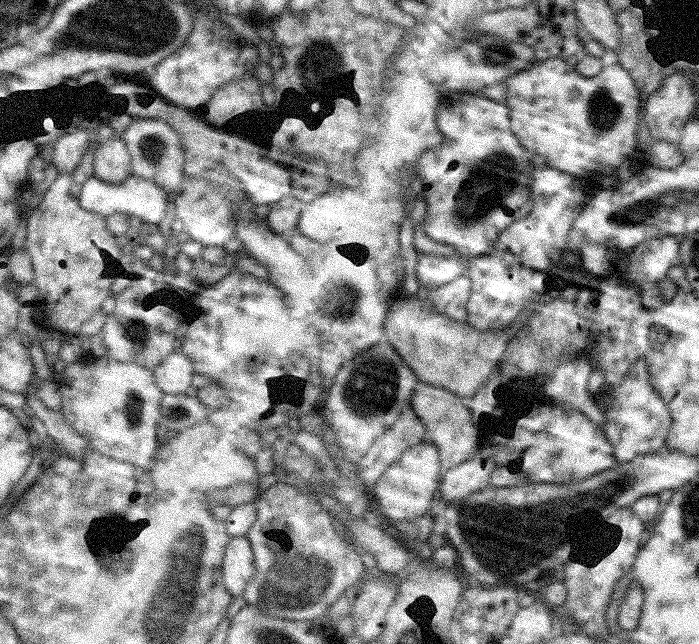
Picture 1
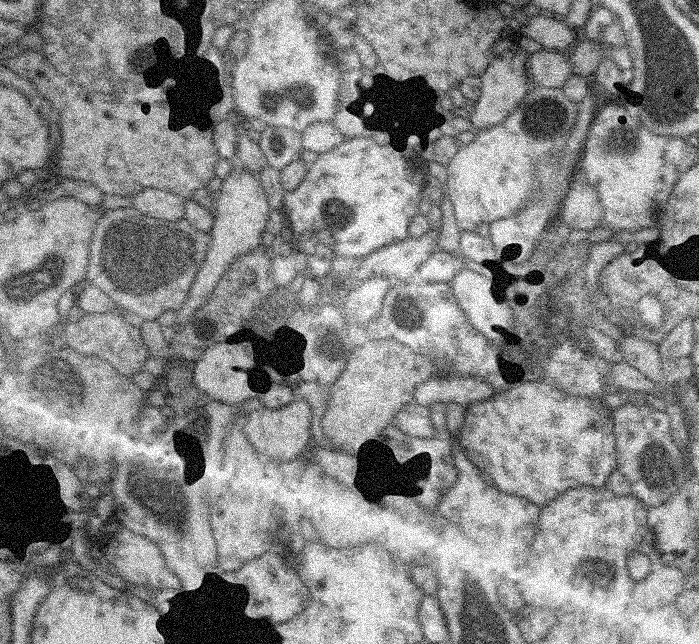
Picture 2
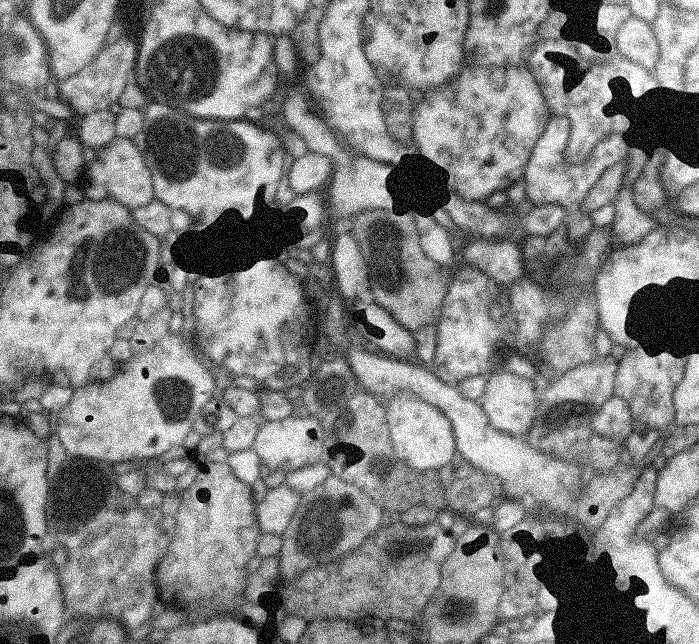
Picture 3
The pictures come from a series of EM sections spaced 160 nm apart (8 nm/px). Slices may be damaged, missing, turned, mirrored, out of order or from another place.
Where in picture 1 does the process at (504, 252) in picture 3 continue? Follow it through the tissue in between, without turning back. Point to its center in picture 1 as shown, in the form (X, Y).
(450, 300)

